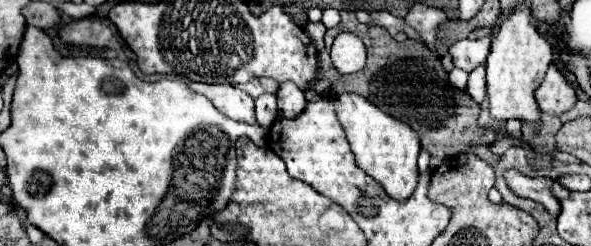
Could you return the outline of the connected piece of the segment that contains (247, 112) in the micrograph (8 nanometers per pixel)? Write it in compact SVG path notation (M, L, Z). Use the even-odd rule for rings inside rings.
M197 82L189 84L189 88L207 96L215 104L215 108L227 114L229 118L245 124L257 124L253 98L243 90L229 84L197 84Z

